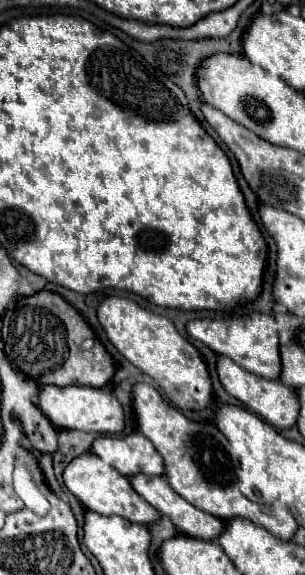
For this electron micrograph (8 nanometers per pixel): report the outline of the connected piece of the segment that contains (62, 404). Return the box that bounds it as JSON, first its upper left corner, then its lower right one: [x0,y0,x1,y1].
[38,385,124,435]

